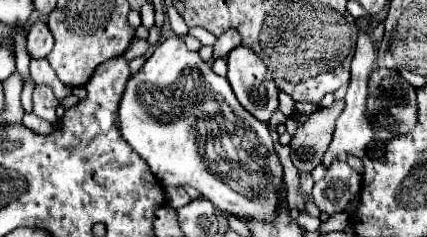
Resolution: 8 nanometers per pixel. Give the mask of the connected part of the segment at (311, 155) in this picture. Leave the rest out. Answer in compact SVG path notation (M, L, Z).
M335 100L333 106L321 108L309 116L299 116L297 134L291 140L291 160L299 172L311 172L327 152L335 130L335 120L343 112L345 102Z

